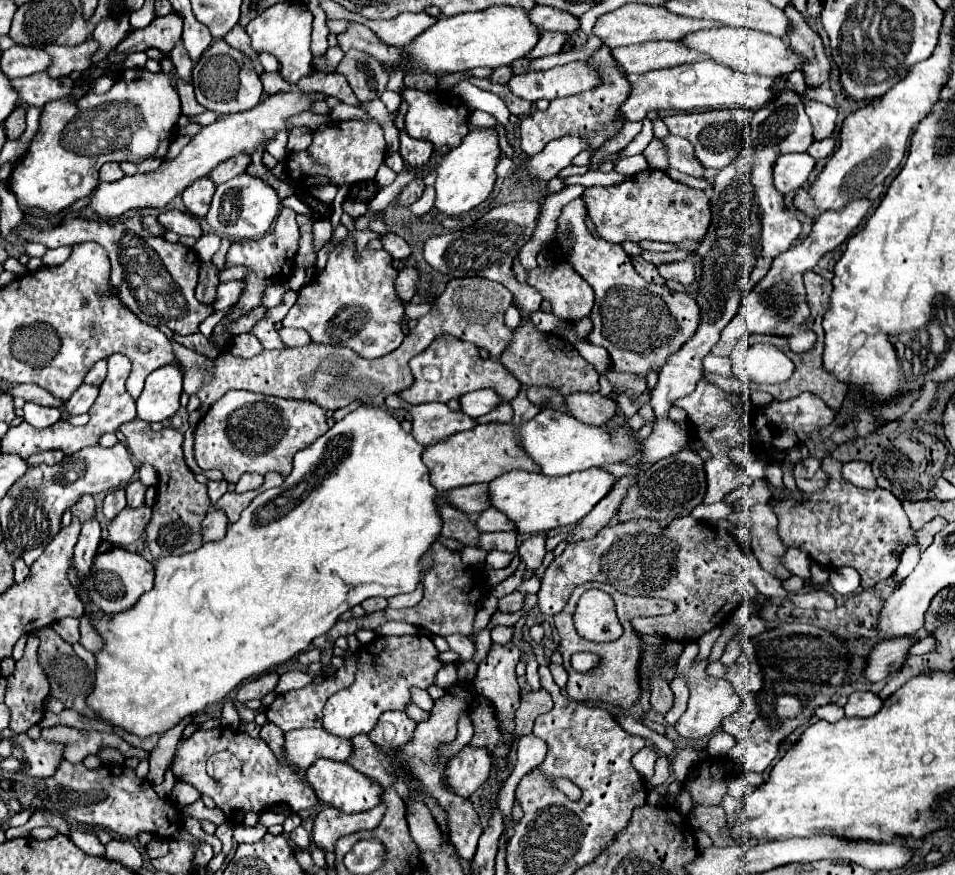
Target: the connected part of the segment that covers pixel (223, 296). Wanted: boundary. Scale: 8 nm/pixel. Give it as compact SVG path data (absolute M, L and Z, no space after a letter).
M231 280L231 282L221 282L217 286L217 300L213 304L215 310L225 310L233 306L239 300L239 294L243 292L243 280Z

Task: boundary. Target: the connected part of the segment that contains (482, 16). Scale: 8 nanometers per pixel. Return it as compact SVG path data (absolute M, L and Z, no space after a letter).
M489 6L489 8L479 10L479 12L463 12L459 16L439 18L435 26L431 26L423 34L419 34L407 46L407 54L411 54L409 62L415 68L427 70L427 72L429 70L431 72L465 72L465 70L473 70L477 66L499 68L499 66L507 66L513 60L519 60L519 58L527 56L527 52L539 40L539 28L537 26L541 30L559 30L559 32L571 34L571 30L579 30L579 20L573 14L567 14L563 10L555 10L553 6L535 6L531 12L527 12L523 8L513 8L513 6Z

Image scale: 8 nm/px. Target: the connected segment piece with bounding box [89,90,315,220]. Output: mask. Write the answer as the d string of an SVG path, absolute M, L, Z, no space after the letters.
M287 92L287 94L273 94L273 96L265 96L255 108L247 110L247 112L239 112L239 114L227 114L221 120L203 126L193 138L191 142L179 152L179 156L171 158L171 160L163 160L163 164L159 166L159 170L155 172L145 172L145 174L135 174L135 176L125 176L117 182L101 182L97 186L97 190L93 192L91 198L91 208L93 212L99 214L99 218L109 220L109 218L119 218L121 214L125 214L127 210L133 208L163 208L167 206L177 194L181 194L187 186L191 186L197 178L207 176L217 164L225 162L231 156L237 156L241 152L253 154L253 150L259 144L267 144L269 140L273 140L273 136L287 128L285 120L289 116L295 116L299 112L305 112L311 108L315 100L305 94L305 92Z

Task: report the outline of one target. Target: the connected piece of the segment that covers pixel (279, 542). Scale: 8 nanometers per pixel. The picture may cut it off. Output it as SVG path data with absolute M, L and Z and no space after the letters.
M359 406L351 414L347 414L341 422L335 422L321 438L317 438L309 448L295 454L293 472L283 480L279 488L269 488L257 494L251 504L241 512L241 518L235 524L229 524L227 536L219 542L207 542L195 552L187 552L181 556L165 556L155 562L155 586L151 592L143 594L141 600L127 612L119 612L115 616L103 614L97 622L93 622L99 636L103 636L105 646L95 656L97 658L97 680L95 688L87 698L87 704L113 726L125 728L131 734L141 738L151 734L165 734L169 728L179 724L185 716L205 710L211 704L221 702L235 686L239 686L247 678L255 678L265 674L269 668L289 660L291 656L303 652L313 638L327 634L337 618L361 604L367 598L381 596L391 598L403 592L413 592L427 570L421 566L421 558L431 552L433 542L441 534L443 518L437 508L437 490L429 482L429 470L423 464L421 456L425 446L417 444L411 434L401 430L401 424L383 408Z

